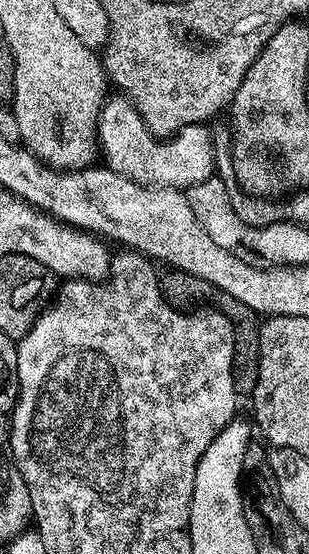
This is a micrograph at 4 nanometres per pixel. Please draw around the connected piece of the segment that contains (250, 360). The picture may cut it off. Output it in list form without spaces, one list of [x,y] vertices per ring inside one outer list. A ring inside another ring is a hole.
[[[163,269],[160,274],[160,285],[164,300],[178,310],[186,310],[195,304],[209,304],[229,320],[234,329],[234,393],[239,396],[253,395],[256,380],[260,376],[260,328],[263,319],[259,314],[248,308],[248,304],[240,304],[236,296],[228,296],[224,288],[216,288],[216,284],[208,284],[208,280],[200,280],[200,276],[192,276],[183,270]]]

